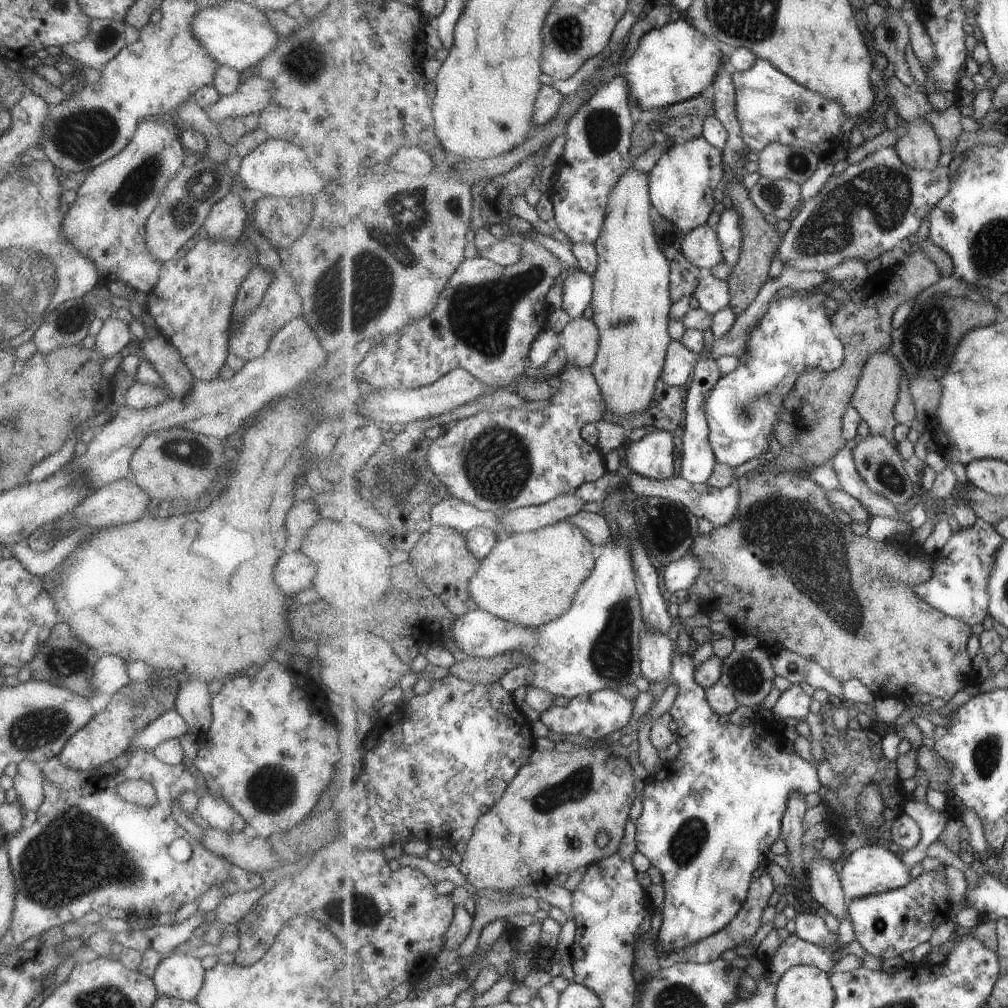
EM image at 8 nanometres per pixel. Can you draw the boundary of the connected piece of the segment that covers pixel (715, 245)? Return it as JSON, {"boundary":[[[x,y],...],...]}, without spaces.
{"boundary":[[[707,223],[687,235],[683,249],[687,257],[705,271],[727,260],[718,230]]]}

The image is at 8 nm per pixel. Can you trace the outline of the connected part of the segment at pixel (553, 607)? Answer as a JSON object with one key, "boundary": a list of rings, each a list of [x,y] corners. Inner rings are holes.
{"boundary":[[[567,520],[535,531],[516,532],[510,538],[502,538],[492,554],[482,561],[483,566],[471,580],[471,593],[479,604],[479,608],[516,625],[539,629],[545,624],[558,620],[571,610],[580,589],[596,570],[598,555],[599,549],[596,544],[584,534],[579,526]]]}

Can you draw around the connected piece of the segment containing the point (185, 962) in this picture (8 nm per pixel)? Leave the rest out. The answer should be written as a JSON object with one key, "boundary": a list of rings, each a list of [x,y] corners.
{"boundary":[[[177,952],[164,957],[152,979],[159,995],[192,1002],[204,986],[205,970],[200,959]]]}

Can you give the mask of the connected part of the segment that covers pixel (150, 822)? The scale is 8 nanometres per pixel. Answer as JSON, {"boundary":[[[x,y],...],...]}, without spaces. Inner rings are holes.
{"boundary":[[[140,747],[129,752],[127,765],[122,769],[118,770],[115,775],[104,776],[98,779],[94,778],[91,783],[87,784],[85,788],[76,789],[75,791],[61,791],[57,786],[50,784],[48,781],[44,781],[43,791],[44,800],[37,808],[37,819],[29,828],[23,828],[20,833],[15,836],[9,836],[6,842],[6,848],[9,852],[9,861],[11,864],[11,869],[13,870],[13,875],[16,883],[16,900],[15,909],[13,912],[13,919],[8,932],[3,936],[2,944],[10,946],[22,945],[25,940],[32,938],[32,936],[39,936],[46,930],[54,928],[54,926],[63,926],[66,922],[83,922],[83,916],[96,910],[99,906],[107,904],[112,909],[120,908],[120,910],[125,910],[128,916],[138,916],[138,918],[156,918],[160,913],[176,913],[176,911],[187,902],[198,901],[202,894],[204,894],[214,882],[221,882],[222,884],[222,894],[224,892],[232,893],[251,891],[256,887],[263,884],[262,875],[254,871],[247,871],[235,864],[232,864],[229,860],[226,860],[223,856],[212,852],[209,848],[204,846],[204,843],[200,842],[199,839],[192,837],[175,819],[172,817],[172,806],[174,802],[179,802],[180,796],[184,792],[196,791],[200,786],[199,775],[194,773],[190,768],[186,768],[183,763],[179,765],[169,765],[168,763],[162,762],[156,758],[153,749],[148,749],[146,747]],[[134,779],[144,779],[145,781],[151,782],[152,786],[156,789],[158,794],[158,802],[150,808],[144,808],[120,798],[117,793],[117,786],[120,783],[126,781],[132,781]],[[176,838],[184,838],[186,842],[189,842],[192,848],[192,855],[185,862],[177,861],[174,859],[168,847]]]}

